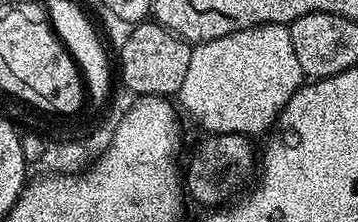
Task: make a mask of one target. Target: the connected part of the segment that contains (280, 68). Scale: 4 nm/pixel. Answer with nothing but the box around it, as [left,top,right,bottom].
[176,25,304,138]

